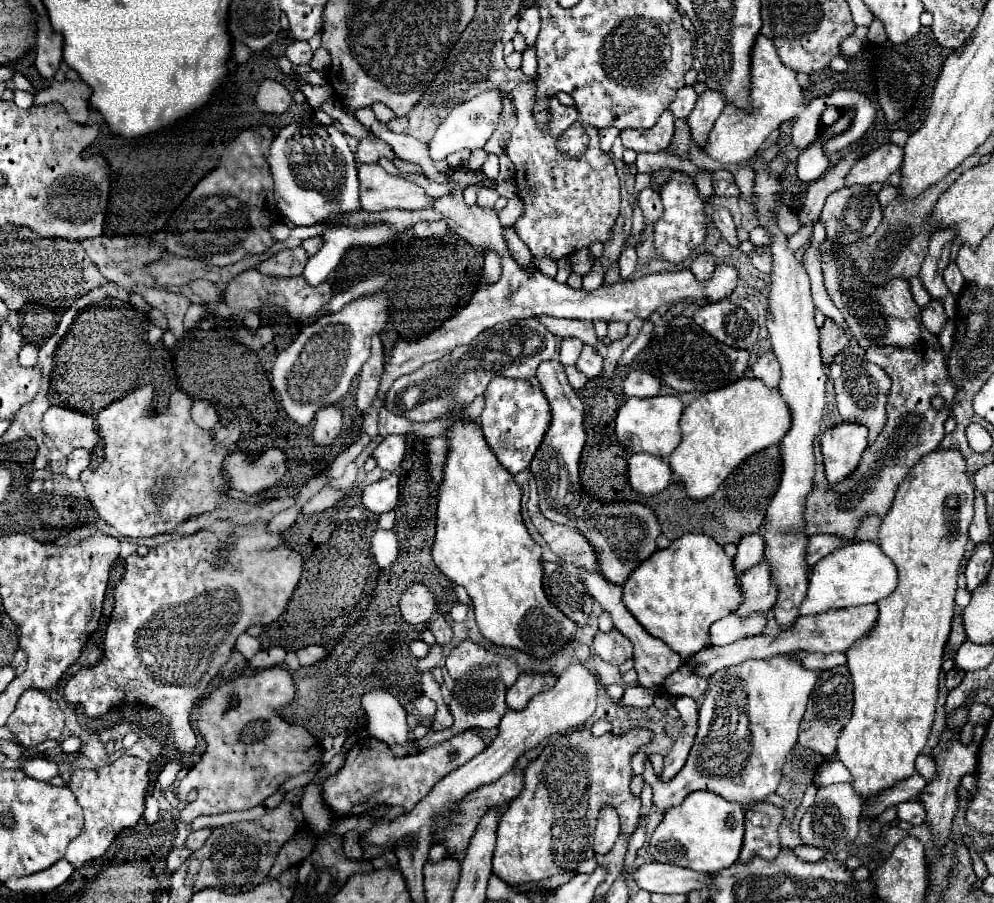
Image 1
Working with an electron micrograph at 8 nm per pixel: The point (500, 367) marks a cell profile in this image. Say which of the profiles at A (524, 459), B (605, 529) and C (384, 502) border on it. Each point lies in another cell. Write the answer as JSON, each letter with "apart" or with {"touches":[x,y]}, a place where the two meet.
{"A":{"touches":[503,376]},"B":{"touches":[539,364]},"C":"apart"}

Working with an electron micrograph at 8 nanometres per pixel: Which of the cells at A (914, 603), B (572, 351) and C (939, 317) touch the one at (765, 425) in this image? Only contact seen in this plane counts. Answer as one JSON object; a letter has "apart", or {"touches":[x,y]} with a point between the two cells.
{"A":"apart","B":"apart","C":"apart"}

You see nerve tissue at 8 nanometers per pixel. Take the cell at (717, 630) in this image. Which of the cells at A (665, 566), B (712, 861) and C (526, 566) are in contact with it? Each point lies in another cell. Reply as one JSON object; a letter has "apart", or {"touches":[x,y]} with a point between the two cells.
{"A":{"touches":[714,622]},"B":"apart","C":"apart"}

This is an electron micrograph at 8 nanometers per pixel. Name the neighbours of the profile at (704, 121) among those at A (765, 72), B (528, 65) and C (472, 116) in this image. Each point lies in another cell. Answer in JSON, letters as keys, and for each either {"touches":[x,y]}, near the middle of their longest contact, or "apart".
{"A":{"touches":[711,128]},"B":"apart","C":"apart"}

